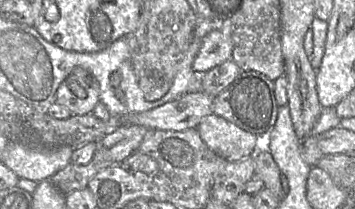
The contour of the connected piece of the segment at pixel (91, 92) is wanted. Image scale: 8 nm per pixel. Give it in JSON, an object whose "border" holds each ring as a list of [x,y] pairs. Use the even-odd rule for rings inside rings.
{"border":[[[81,66],[73,68],[56,91],[56,103],[65,106],[72,115],[92,113],[99,101],[98,81],[90,70]]]}

